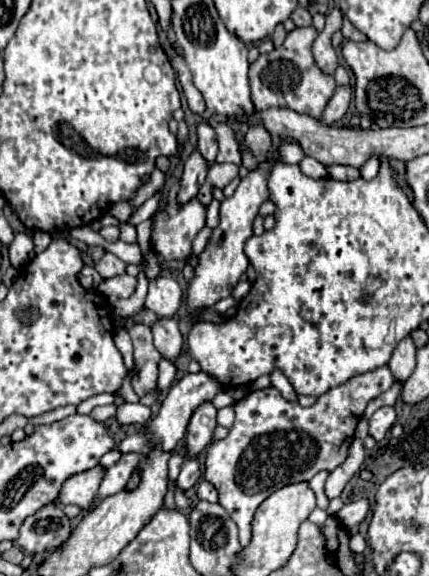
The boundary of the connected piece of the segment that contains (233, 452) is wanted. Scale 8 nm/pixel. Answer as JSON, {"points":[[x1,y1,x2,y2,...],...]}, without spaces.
{"points":[[380,367,370,373,362,373,356,377,350,377,346,383,330,389,324,393,316,405,312,407,300,407,298,403,288,403,282,399,278,389,262,389,262,391,252,391,246,395,242,401,234,405,236,419,232,429,228,431,228,437,222,441,212,441,212,445,206,451,206,471,204,479,210,481,218,495,220,495,220,505,230,513,232,521,238,525,238,535,242,547,248,545,252,533,250,533,250,523,254,517,254,511,258,505,272,495,272,483,300,483,300,481,310,481,318,471,328,471,332,473,344,459,348,457,348,447,354,439,354,431,358,425,358,417,363,415,366,405,370,399,378,397,380,393,388,391,390,385,394,383,394,377,388,367]]}

